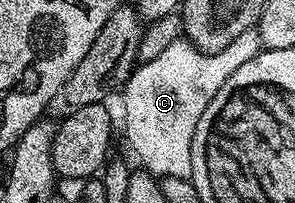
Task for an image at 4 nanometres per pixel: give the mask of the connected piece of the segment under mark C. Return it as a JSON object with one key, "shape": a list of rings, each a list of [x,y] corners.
{"shape":[[[253,29],[234,37],[226,49],[211,55],[200,51],[193,43],[177,41],[167,46],[158,57],[149,63],[140,63],[133,71],[128,82],[122,88],[124,99],[124,131],[132,142],[132,151],[144,162],[143,169],[152,177],[192,177],[192,142],[194,129],[198,129],[198,121],[202,121],[202,113],[206,113],[206,105],[214,101],[214,93],[226,85],[226,81],[246,61],[250,61],[261,51],[259,30]]]}

